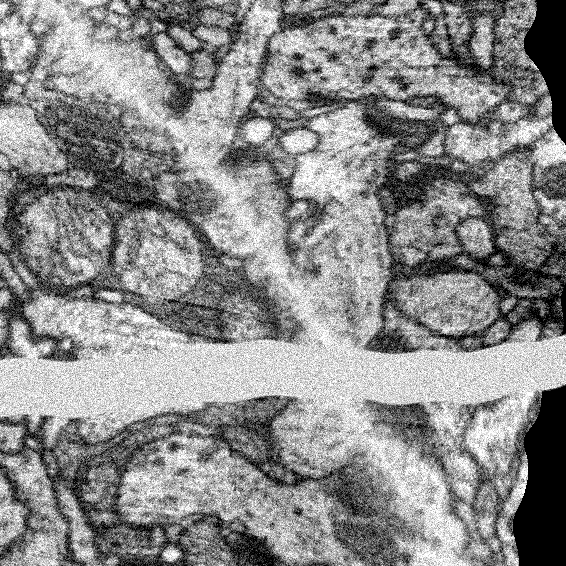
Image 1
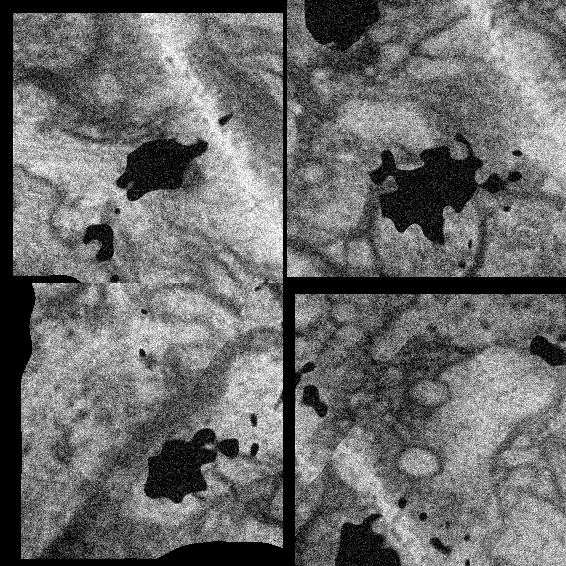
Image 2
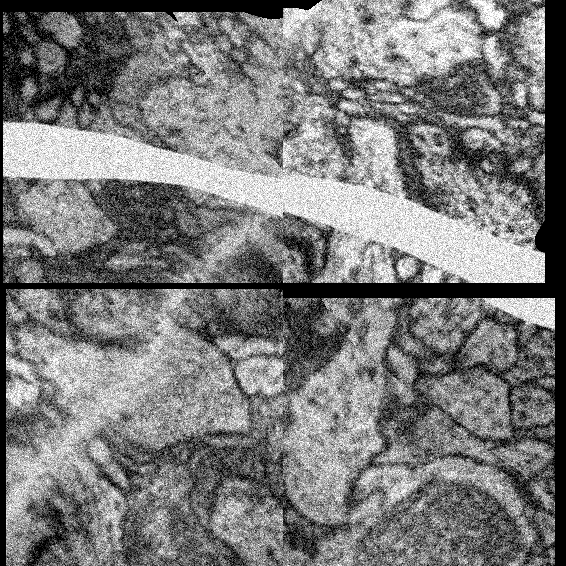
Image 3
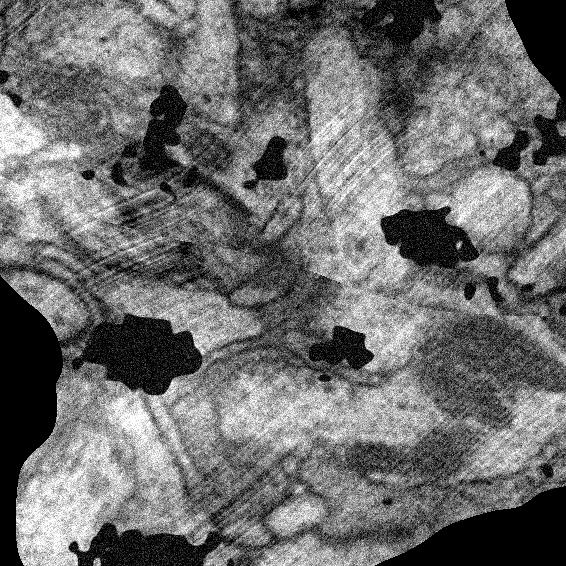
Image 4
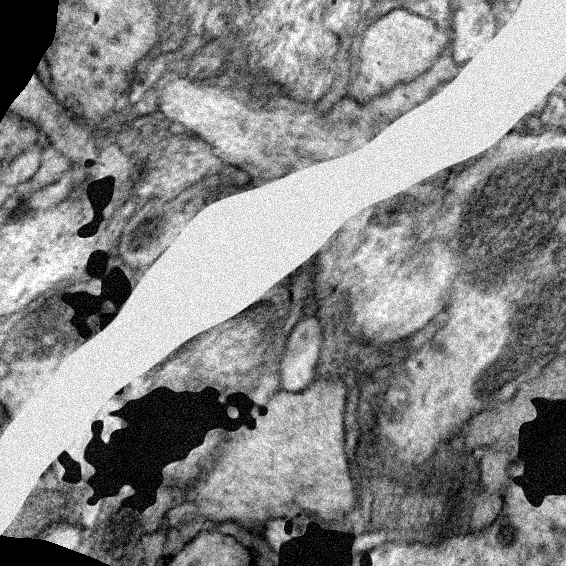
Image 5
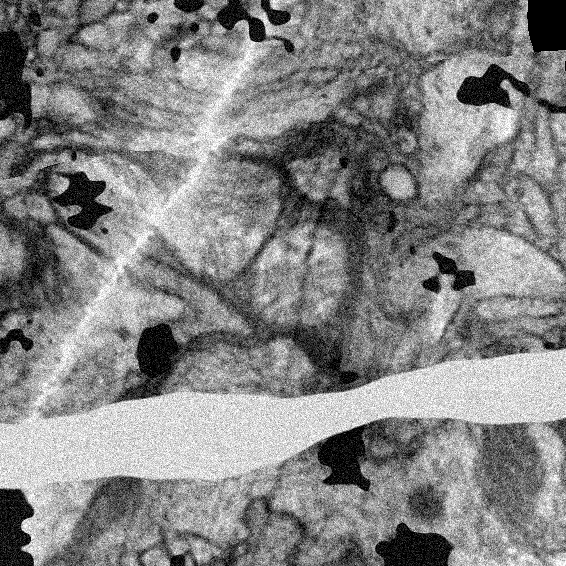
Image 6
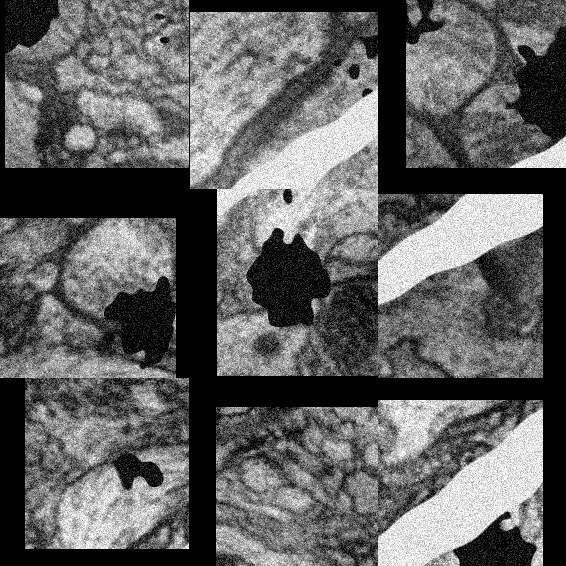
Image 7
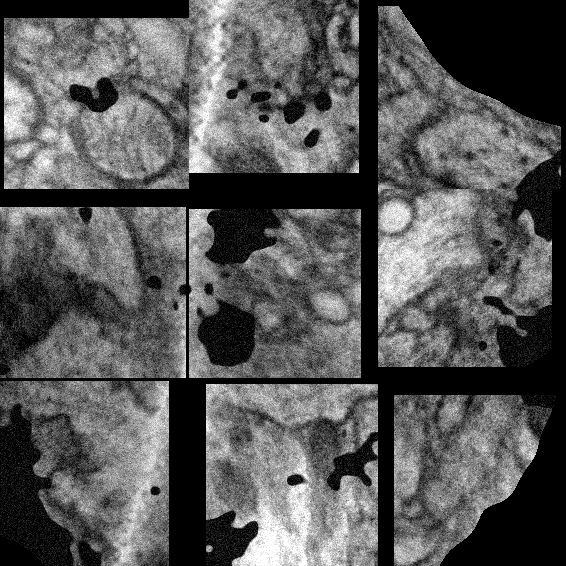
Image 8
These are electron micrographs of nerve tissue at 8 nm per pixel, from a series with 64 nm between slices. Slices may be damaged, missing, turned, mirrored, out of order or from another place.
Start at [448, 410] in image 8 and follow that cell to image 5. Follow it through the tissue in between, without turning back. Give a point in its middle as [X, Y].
[347, 11]

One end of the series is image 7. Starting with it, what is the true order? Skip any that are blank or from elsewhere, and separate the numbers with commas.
7, 6, 2, 8, 1, 4, 5, 3

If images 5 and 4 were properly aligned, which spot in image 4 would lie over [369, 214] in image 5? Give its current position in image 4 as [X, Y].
[350, 230]

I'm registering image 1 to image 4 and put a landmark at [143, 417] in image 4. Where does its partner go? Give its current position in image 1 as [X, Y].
[38, 474]

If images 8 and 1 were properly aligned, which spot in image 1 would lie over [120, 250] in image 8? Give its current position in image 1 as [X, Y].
[146, 330]

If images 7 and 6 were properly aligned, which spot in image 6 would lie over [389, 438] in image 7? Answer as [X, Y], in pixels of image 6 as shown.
[431, 154]

